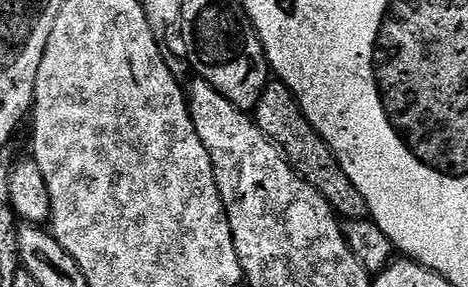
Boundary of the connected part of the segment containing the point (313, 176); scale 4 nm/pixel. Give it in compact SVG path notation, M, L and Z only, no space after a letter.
M277 78L271 79L264 94L260 94L260 102L252 106L252 119L264 138L272 141L286 157L295 174L302 180L307 180L324 197L335 216L342 220L364 220L369 217L370 211L360 190L352 186L352 178L344 174L344 170L338 165L338 159L334 157L324 138L320 138L317 130L310 125L298 106L298 99L290 93L286 84Z

